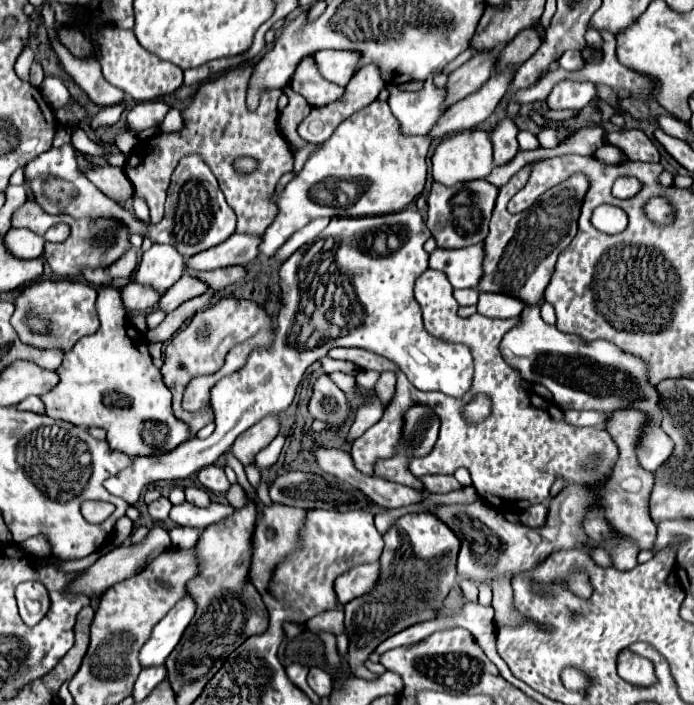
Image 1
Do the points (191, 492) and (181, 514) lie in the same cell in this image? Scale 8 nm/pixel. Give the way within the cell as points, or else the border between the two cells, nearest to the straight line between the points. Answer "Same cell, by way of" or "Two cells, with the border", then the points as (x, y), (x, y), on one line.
Two cells, with the border (186, 501), (188, 501), (188, 503), (193, 503), (194, 505), (196, 505), (196, 507), (206, 508), (211, 505), (211, 502), (213, 500)

